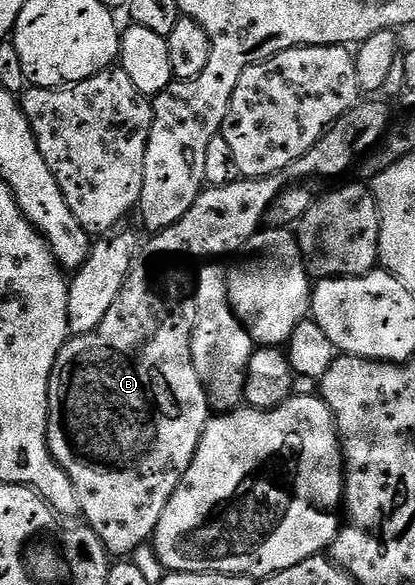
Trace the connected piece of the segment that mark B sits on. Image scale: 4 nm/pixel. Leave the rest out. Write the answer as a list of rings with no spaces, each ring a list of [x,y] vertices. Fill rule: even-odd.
[[[369,102],[366,106],[361,105],[362,104],[354,105],[352,109],[346,111],[346,113],[342,115],[341,118],[337,119],[337,121],[325,131],[325,134],[310,147],[306,154],[290,163],[289,166],[282,170],[276,171],[273,174],[267,174],[262,178],[238,177],[236,180],[223,184],[222,186],[209,186],[208,188],[202,189],[200,196],[191,204],[191,208],[187,208],[187,212],[178,222],[171,224],[167,228],[156,231],[156,233],[150,237],[153,239],[151,239],[142,250],[140,247],[140,249],[136,251],[133,266],[129,270],[129,275],[125,277],[123,288],[119,292],[119,296],[115,296],[115,304],[111,304],[111,310],[107,312],[107,316],[103,316],[103,320],[91,332],[70,337],[69,341],[65,343],[64,348],[59,352],[59,356],[55,360],[55,368],[49,377],[47,444],[49,445],[51,456],[59,464],[59,468],[63,468],[63,472],[67,472],[71,484],[75,484],[75,496],[81,505],[79,514],[80,517],[85,517],[82,518],[84,525],[97,533],[99,540],[104,544],[105,551],[108,552],[109,555],[132,556],[139,547],[146,545],[146,543],[152,539],[155,528],[159,524],[159,516],[163,516],[163,508],[167,508],[171,496],[177,490],[179,480],[183,480],[183,476],[187,472],[187,468],[195,456],[199,440],[203,436],[203,432],[207,428],[207,424],[211,417],[209,394],[206,392],[205,386],[201,382],[199,372],[195,372],[195,364],[191,356],[191,336],[195,328],[195,300],[193,299],[194,283],[191,281],[191,271],[194,269],[193,262],[198,261],[197,263],[200,263],[202,260],[217,260],[220,259],[217,258],[220,254],[229,254],[232,250],[240,251],[246,239],[258,233],[266,223],[296,223],[302,212],[313,203],[314,198],[322,193],[323,187],[326,184],[333,184],[338,180],[348,179],[350,177],[348,174],[351,173],[352,170],[359,169],[360,166],[366,166],[367,169],[374,169],[373,171],[376,171],[378,167],[382,165],[381,153],[385,150],[385,133],[389,130],[389,110],[381,102]]]

